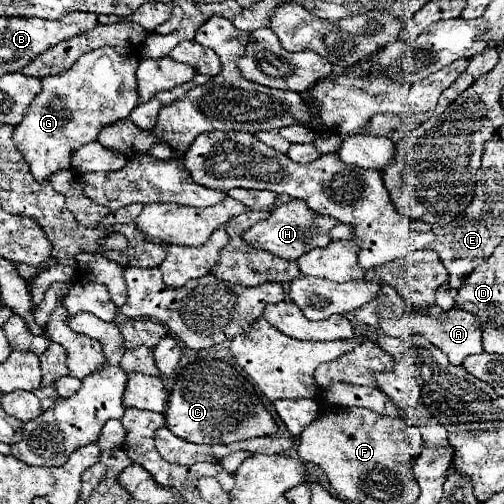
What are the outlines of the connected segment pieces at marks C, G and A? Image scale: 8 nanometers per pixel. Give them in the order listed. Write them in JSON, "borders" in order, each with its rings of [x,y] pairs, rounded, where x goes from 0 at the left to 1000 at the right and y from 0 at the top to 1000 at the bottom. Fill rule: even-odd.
{"borders":[[[[367,702],[355,750],[343,766],[327,833],[331,849],[383,881],[458,881],[510,865],[542,865],[550,841],[538,821],[518,802],[502,762],[458,722],[438,714],[383,710],[387,702]]],[[[192,95],[165,107],[141,139],[89,151],[85,179],[50,218],[46,242],[30,254],[26,282],[50,310],[69,357],[89,361],[113,337],[141,337],[145,294],[188,282],[204,250],[248,238],[276,206],[268,143],[276,111],[260,95]]],[[[823,615],[823,623],[804,623],[788,635],[768,635],[756,643],[752,651],[764,667],[780,667],[780,671],[800,671],[808,663],[835,663],[843,667],[855,683],[863,683],[871,694],[879,694],[891,710],[895,722],[903,726],[915,726],[923,706],[931,702],[950,702],[958,698],[958,687],[954,687],[954,647],[946,639],[946,631],[931,619],[919,619],[919,615],[887,615],[883,619],[883,631],[855,631],[855,623],[847,623],[847,615]]]]}

